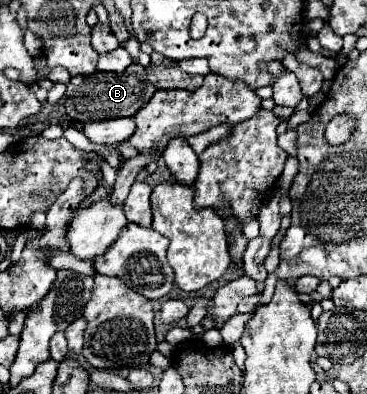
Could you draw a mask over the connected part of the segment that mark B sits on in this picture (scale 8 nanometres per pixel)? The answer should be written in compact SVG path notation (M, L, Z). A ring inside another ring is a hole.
M133 63L123 73L109 73L109 71L97 71L93 75L79 75L71 77L71 83L67 85L65 93L65 109L71 115L73 121L87 123L87 121L99 121L99 119L115 119L115 117L133 117L135 111L139 111L155 93L157 89L147 79L145 67L139 63Z

